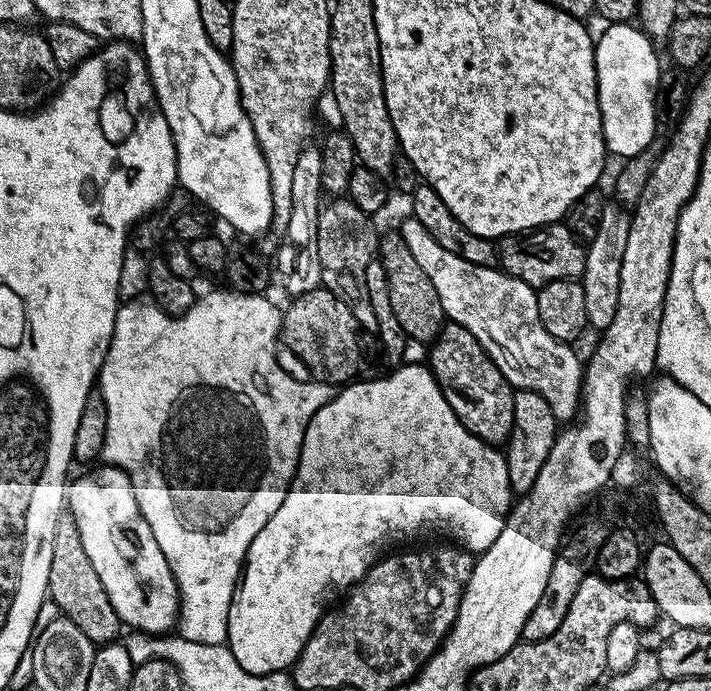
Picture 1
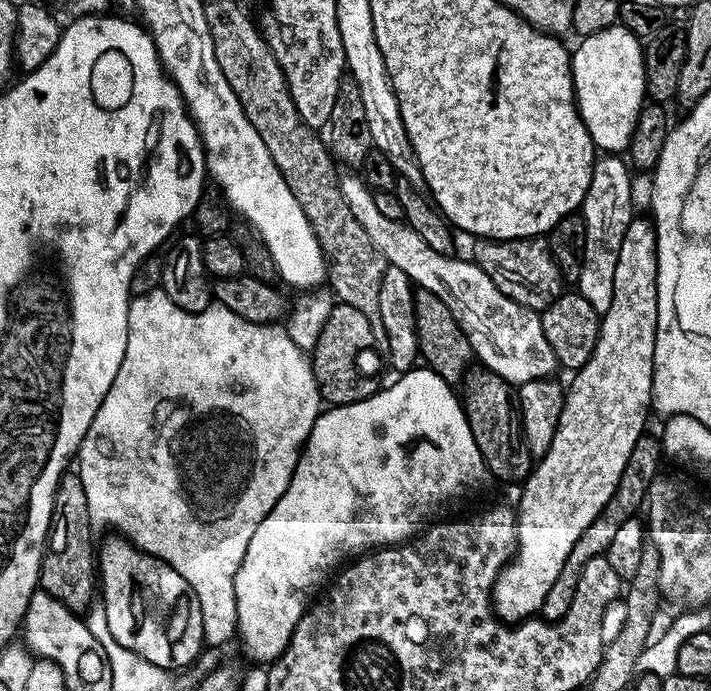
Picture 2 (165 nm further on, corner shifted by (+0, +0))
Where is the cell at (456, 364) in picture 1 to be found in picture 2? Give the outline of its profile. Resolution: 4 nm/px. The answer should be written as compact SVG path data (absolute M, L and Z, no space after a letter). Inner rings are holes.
M483 366L469 367L462 381L462 403L464 413L470 422L470 430L474 434L474 442L478 442L478 450L484 459L485 469L492 472L500 480L517 480L523 482L528 479L529 472L534 467L534 457L524 441L524 427L520 421L520 398L517 389L509 382L494 374L489 368Z

